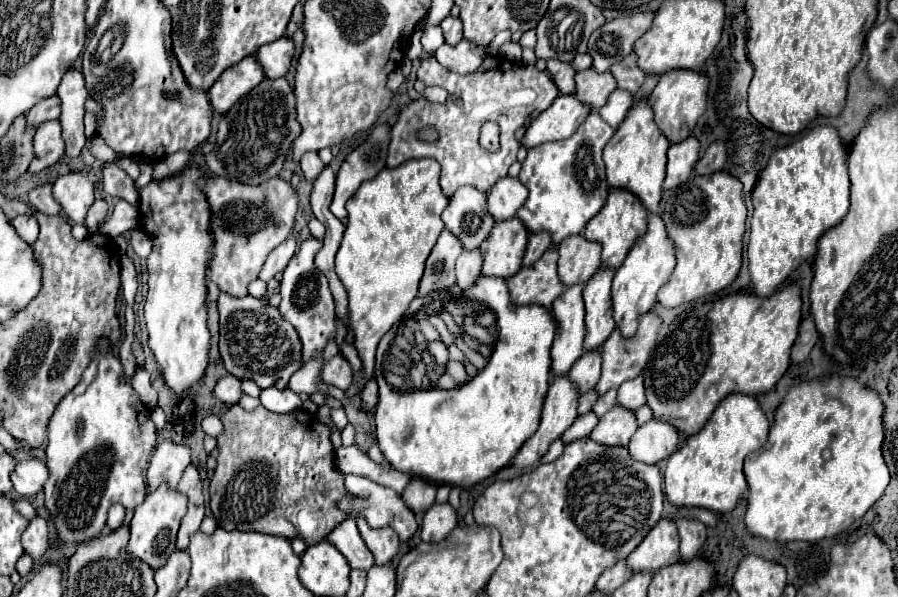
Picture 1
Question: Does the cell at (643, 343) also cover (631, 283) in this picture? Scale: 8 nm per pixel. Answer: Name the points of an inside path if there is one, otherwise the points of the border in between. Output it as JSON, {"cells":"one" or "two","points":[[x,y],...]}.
{"cells":"two","points":[[616,329],[618,331],[621,331],[621,334],[624,337],[632,338],[634,335],[636,335],[640,317],[653,309]]}

